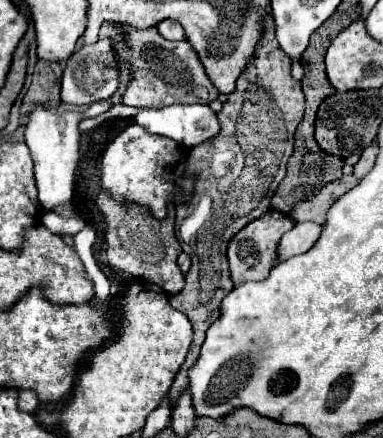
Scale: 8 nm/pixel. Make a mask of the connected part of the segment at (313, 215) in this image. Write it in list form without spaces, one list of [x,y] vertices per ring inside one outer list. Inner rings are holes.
[[[343,174],[341,178],[325,184],[325,186],[319,188],[311,198],[301,200],[301,202],[297,202],[297,204],[291,208],[291,212],[289,212],[291,220],[293,220],[293,222],[307,222],[307,220],[309,220],[309,222],[315,222],[315,224],[323,224],[323,222],[325,222],[325,210],[327,210],[339,196],[343,196],[345,192],[349,192],[357,182],[359,182],[359,180],[357,180],[353,174],[349,174],[349,176]]]

